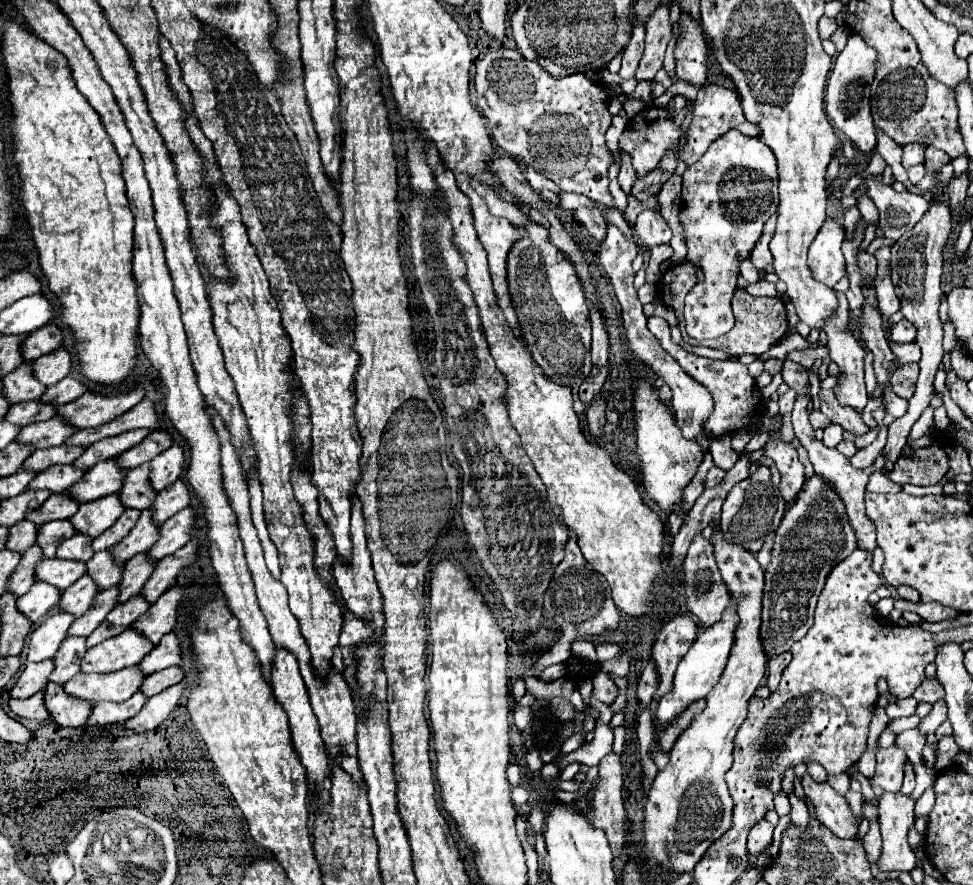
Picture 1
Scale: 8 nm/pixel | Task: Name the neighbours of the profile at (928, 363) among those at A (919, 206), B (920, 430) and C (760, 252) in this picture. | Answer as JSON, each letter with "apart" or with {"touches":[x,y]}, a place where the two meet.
{"A":{"touches":[917,221]},"B":{"touches":[917,419]},"C":"apart"}

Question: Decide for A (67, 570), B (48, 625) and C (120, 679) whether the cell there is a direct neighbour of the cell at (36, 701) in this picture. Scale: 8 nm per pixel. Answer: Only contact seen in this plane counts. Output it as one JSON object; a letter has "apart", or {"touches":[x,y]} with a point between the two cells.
{"A":"apart","B":"apart","C":"apart"}

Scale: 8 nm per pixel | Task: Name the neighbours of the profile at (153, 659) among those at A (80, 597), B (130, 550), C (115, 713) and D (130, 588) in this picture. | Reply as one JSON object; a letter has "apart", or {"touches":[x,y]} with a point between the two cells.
{"A":"apart","B":"apart","C":"apart","D":"apart"}

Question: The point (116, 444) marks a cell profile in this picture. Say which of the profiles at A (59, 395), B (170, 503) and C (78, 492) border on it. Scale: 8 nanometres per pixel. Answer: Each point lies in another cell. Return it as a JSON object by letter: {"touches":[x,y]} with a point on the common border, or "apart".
{"A":"apart","B":"apart","C":{"touches":[99,461]}}

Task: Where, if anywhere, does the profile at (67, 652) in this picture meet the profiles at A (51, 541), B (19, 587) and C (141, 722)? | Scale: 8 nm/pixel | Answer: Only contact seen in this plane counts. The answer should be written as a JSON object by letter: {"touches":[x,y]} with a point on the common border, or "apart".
{"A":"apart","B":"apart","C":"apart"}

